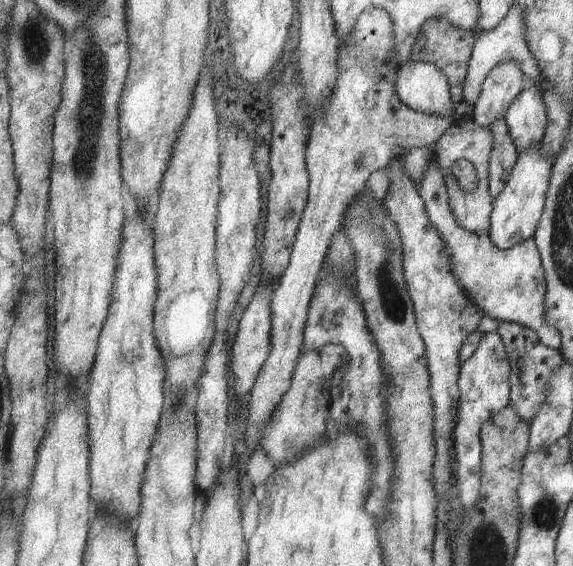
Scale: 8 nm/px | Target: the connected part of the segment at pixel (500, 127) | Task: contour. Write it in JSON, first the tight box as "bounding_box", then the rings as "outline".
{"bounding_box":[489,118,520,199],"outline":[[[506,118],[497,119],[491,127],[494,136],[490,158],[489,182],[494,199],[502,193],[510,181],[514,166],[518,163],[520,151],[513,142]]]}

